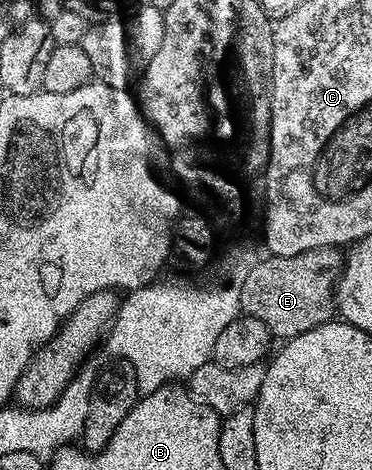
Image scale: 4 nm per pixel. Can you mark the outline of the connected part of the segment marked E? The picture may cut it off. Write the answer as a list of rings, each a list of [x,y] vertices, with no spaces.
[[[322,247],[297,253],[297,257],[277,257],[271,255],[260,258],[255,266],[248,269],[239,283],[239,309],[242,314],[256,315],[270,329],[276,340],[286,341],[301,333],[309,333],[317,325],[328,322],[333,315],[335,285],[339,281],[339,272],[343,268],[344,256],[340,248]]]

